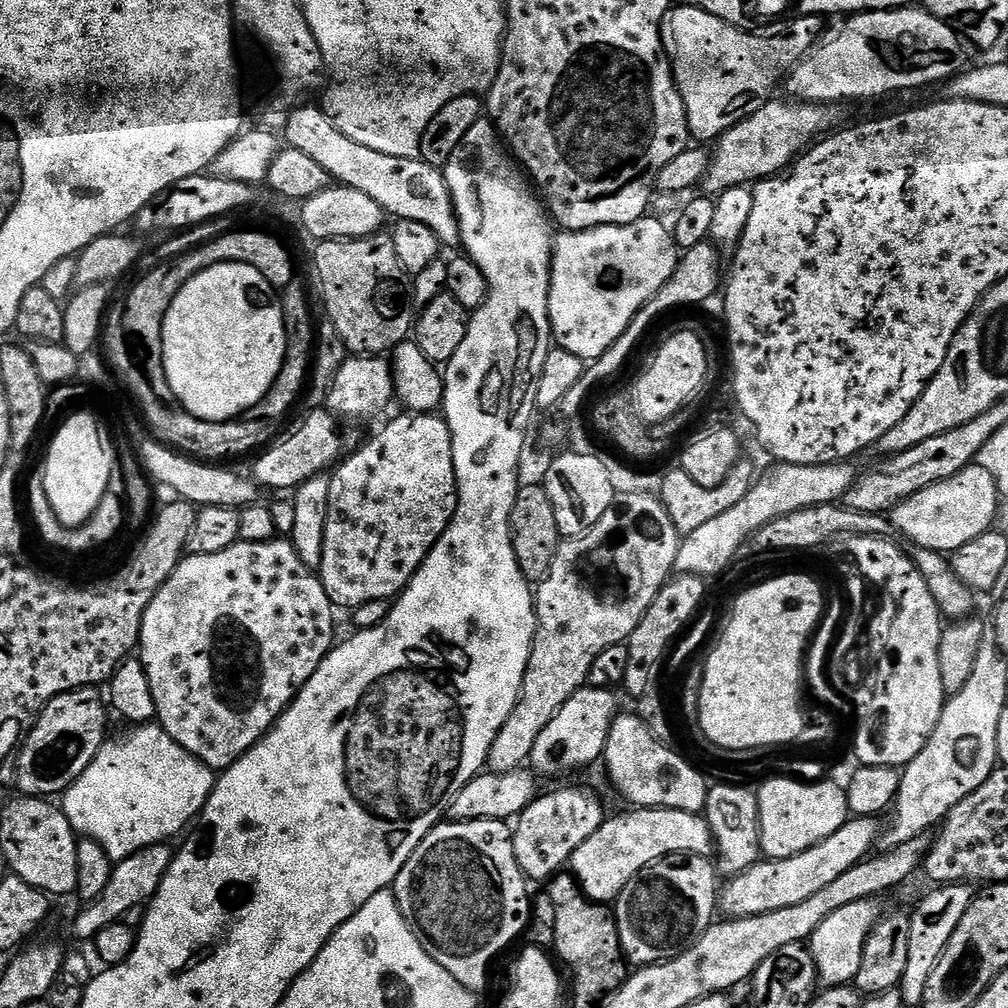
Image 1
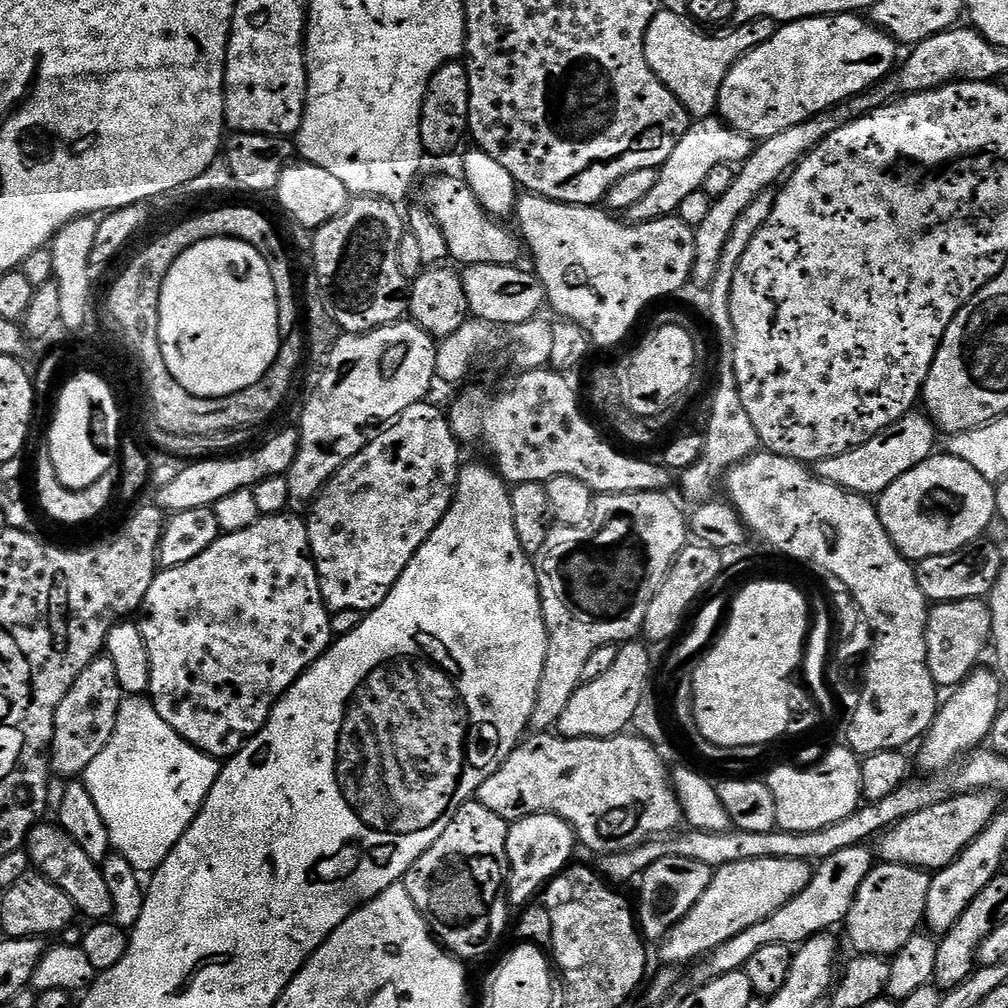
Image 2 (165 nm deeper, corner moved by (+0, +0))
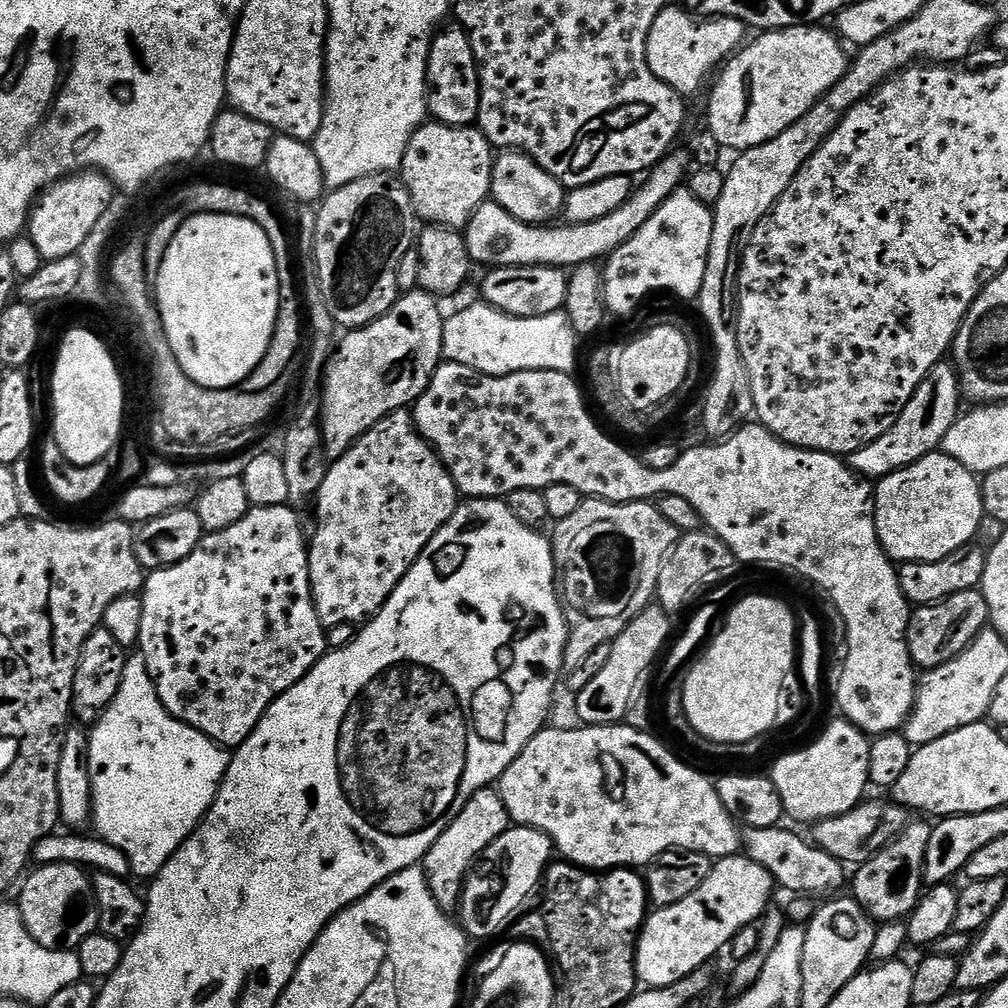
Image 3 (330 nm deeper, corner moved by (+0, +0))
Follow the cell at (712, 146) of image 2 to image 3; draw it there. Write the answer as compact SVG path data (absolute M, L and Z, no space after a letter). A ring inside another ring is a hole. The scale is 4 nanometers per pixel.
M679 150L669 152L655 168L647 173L646 179L648 181L641 188L639 185L633 191L632 197L622 206L618 206L618 210L614 210L614 214L606 214L606 218L598 218L594 222L586 222L585 224L570 224L567 222L560 222L555 226L523 224L521 220L514 218L514 214L507 212L501 204L489 198L485 200L482 206L476 208L476 212L470 218L468 227L463 229L462 232L466 246L470 250L470 258L477 265L488 264L487 266L492 268L542 266L543 268L563 268L565 270L574 269L579 264L590 264L599 261L601 258L607 258L612 255L614 250L618 250L618 246L630 242L630 238L634 238L634 234L638 234L638 230L642 230L642 226L646 226L646 222L659 210L662 202L670 199L673 192L685 183L690 172L688 160L690 164L689 153L687 156L686 153L679 152Z

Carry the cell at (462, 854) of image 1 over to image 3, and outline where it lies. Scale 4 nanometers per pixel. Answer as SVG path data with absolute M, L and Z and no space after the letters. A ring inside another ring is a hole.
M489 786L478 790L470 798L470 802L466 802L462 814L458 814L458 818L454 818L454 822L446 826L438 842L430 846L430 850L422 861L428 885L440 908L452 910L459 905L468 873L483 856L484 851L509 827L506 802L502 802L499 791L495 787Z

